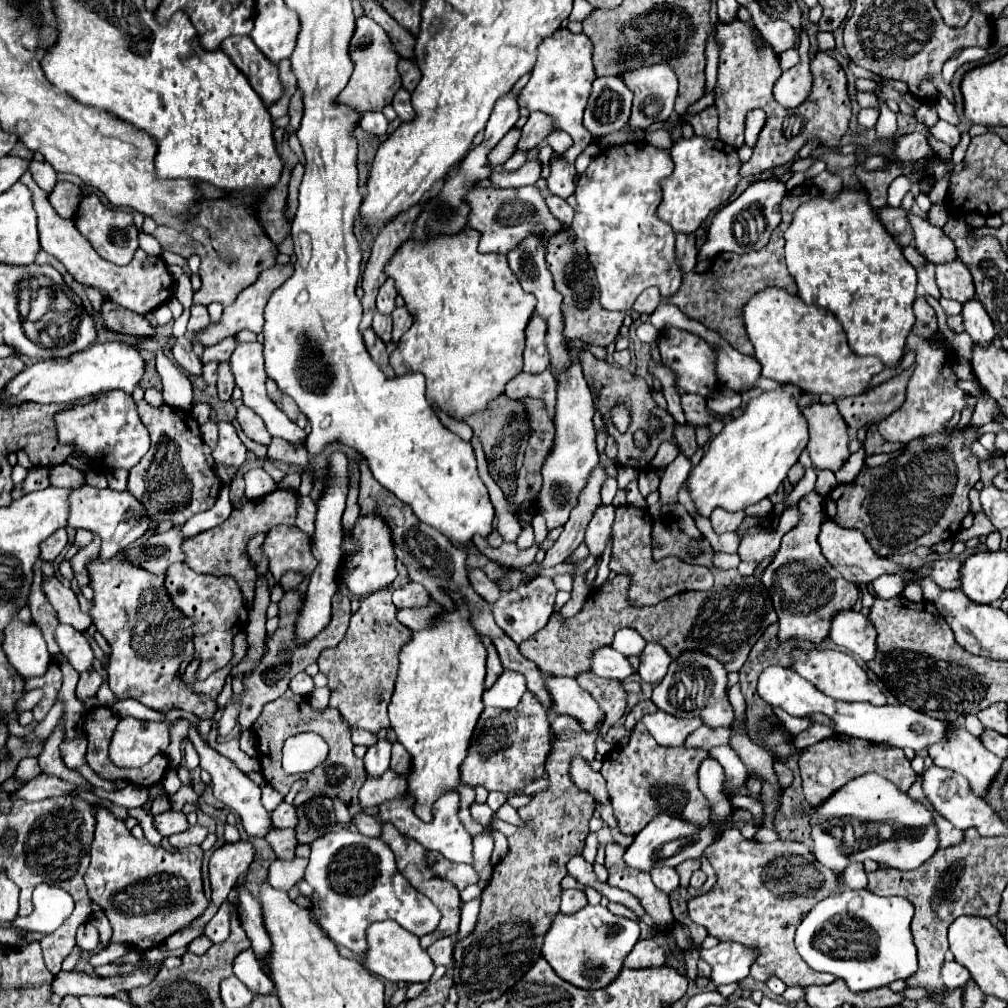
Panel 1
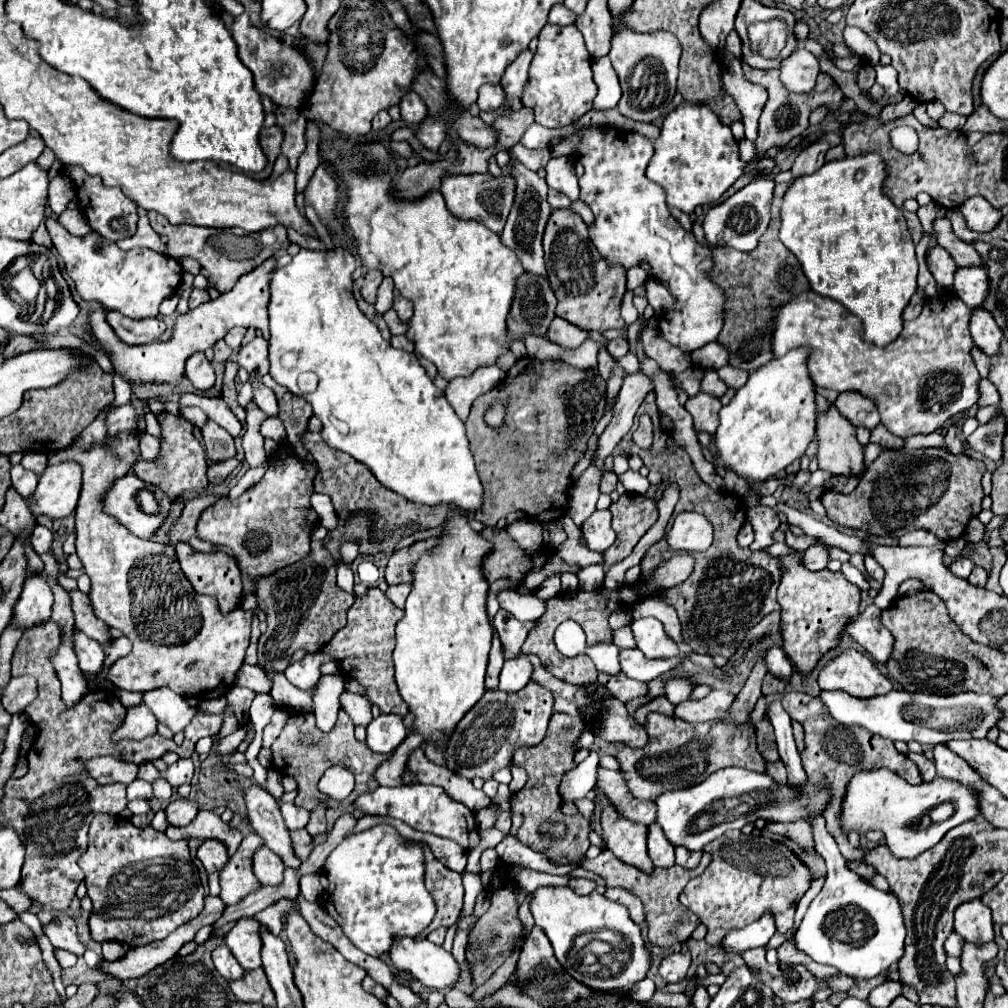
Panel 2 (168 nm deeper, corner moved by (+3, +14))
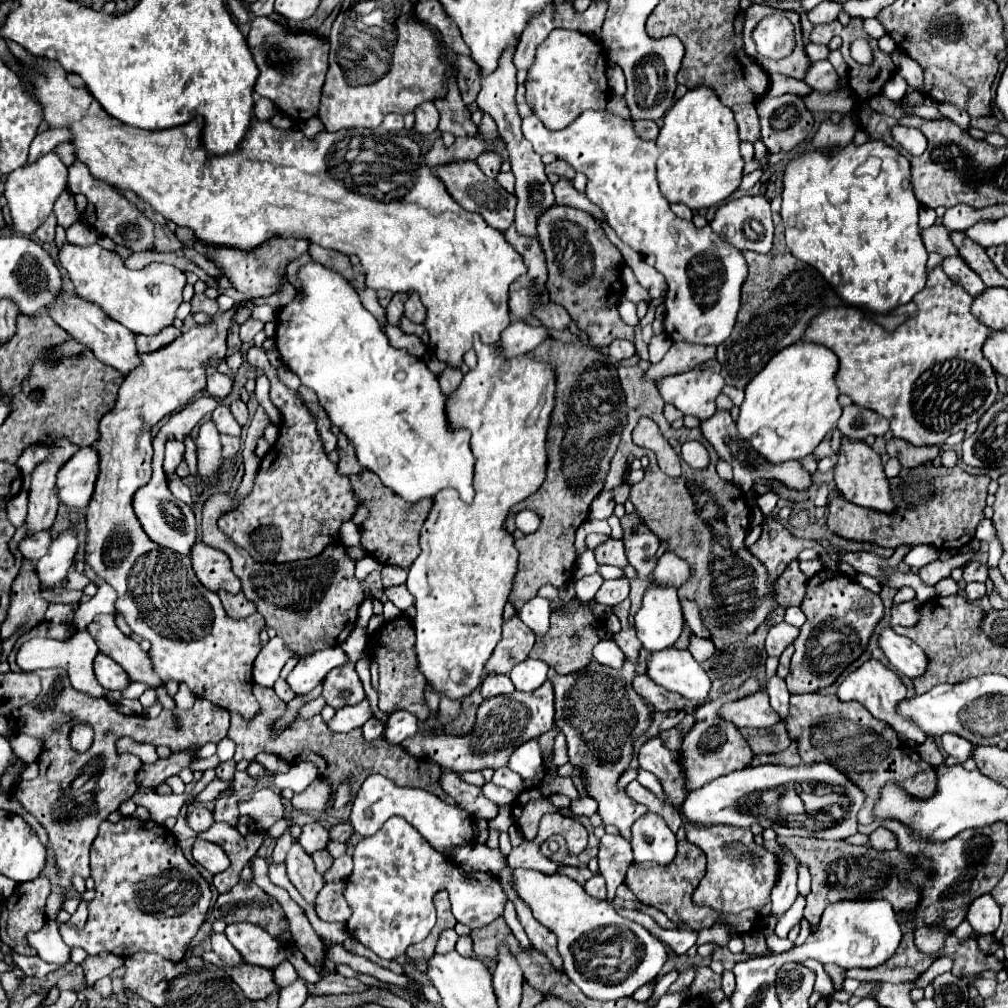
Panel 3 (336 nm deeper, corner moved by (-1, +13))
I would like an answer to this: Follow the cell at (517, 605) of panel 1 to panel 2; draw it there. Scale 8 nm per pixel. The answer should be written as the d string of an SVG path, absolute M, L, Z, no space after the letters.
M499 610L499 612L495 614L493 624L495 624L497 634L499 634L499 638L501 638L505 658L515 658L515 656L521 652L521 644L525 642L529 630L531 630L537 622L519 622L513 614L509 614L509 612L505 612L505 610Z

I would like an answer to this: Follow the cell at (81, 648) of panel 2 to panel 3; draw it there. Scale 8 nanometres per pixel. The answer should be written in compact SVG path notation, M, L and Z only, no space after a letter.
M103 653L97 655L95 675L97 675L97 681L105 689L111 689L111 691L123 691L129 685L129 675L125 673L125 669L121 669L121 665L109 661L109 657L105 657Z

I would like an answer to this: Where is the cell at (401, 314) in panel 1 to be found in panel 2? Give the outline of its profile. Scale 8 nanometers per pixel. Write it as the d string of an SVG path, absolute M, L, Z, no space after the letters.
M395 296L393 310L397 312L397 316L399 316L401 322L409 322L409 318L413 316L413 304L407 298L403 298L403 296Z

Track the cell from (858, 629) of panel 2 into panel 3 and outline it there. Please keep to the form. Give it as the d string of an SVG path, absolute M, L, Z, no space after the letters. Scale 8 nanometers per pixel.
M885 629L879 637L879 645L885 651L889 663L905 677L917 679L925 675L929 667L929 657L911 639L897 635L893 629Z

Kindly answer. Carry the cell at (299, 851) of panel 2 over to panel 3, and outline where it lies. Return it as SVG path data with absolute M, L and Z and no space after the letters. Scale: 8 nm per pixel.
M321 851L321 853L315 853L315 855L313 855L313 861L315 861L315 865L317 865L317 871L323 875L323 873L327 873L327 869L331 867L333 857L329 855L329 851Z

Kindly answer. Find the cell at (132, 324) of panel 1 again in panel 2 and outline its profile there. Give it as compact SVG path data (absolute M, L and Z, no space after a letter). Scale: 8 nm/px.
M109 310L107 312L107 322L115 330L117 338L123 340L125 344L131 344L131 346L149 344L149 342L157 340L163 334L163 330L165 330L163 320L157 318L157 316L155 318L135 320L135 318L123 316L117 310Z

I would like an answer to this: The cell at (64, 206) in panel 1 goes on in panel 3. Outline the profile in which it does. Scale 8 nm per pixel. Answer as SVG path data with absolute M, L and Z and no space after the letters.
M71 191L61 193L61 197L57 199L57 205L55 205L55 215L57 215L59 225L65 227L65 229L79 219L79 213L75 209L75 199L73 199Z

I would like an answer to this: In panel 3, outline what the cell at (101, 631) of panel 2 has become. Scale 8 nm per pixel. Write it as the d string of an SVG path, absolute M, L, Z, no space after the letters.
M97 615L87 629L95 639L99 651L111 657L113 661L117 661L129 673L131 681L141 681L149 689L165 687L165 683L153 671L153 663L149 655L141 649L137 641L125 637L117 629L113 615Z

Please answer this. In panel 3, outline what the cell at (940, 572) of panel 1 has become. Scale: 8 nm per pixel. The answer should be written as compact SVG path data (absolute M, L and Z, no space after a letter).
M971 561L963 567L963 579L965 583L971 583L971 581L979 581L979 583L985 583L987 581L987 567L981 565L979 561Z

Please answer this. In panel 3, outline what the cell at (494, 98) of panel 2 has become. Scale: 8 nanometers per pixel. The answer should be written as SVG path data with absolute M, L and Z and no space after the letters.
M509 47L501 53L501 59L499 59L499 67L483 77L481 81L481 91L479 91L479 97L477 97L477 105L483 113L489 113L497 127L499 127L499 133L501 133L501 139L505 143L505 159L511 163L511 171L517 179L517 185L515 185L515 195L517 195L517 211L515 211L515 225L517 225L517 231L521 235L531 235L531 237L537 237L537 217L555 205L555 197L553 197L553 191L551 191L551 183L547 181L547 175L545 175L545 167L541 163L541 157L533 151L531 143L523 137L521 133L521 117L519 117L519 111L517 111L517 105L515 105L515 91L517 91L517 69L513 65L513 53L515 53L515 47Z

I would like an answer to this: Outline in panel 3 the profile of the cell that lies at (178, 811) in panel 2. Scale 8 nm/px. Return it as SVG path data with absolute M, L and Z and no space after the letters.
M197 807L197 809L193 809L193 811L187 815L187 821L189 821L189 827L191 827L195 833L207 831L207 829L215 823L213 813L211 813L207 807Z

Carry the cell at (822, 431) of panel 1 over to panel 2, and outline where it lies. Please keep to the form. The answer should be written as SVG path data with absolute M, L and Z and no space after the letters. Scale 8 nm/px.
M829 404L829 410L817 414L817 462L821 470L827 470L835 476L859 476L863 472L863 446L855 438L855 426L841 416L841 412Z

